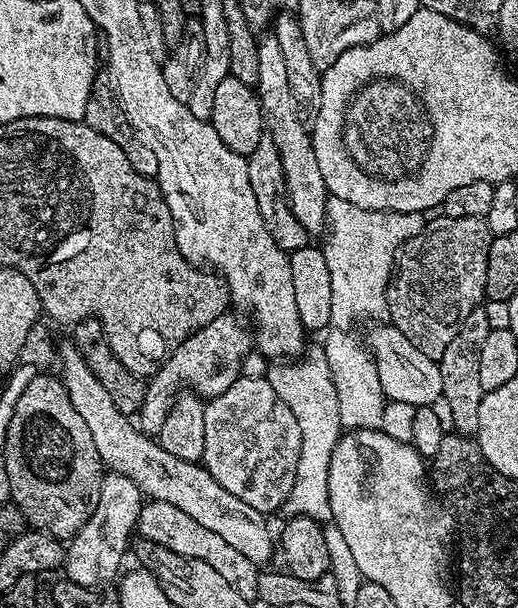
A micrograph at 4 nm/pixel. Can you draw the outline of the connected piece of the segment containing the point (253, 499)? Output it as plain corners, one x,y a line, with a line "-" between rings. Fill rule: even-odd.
241,375
204,408
204,468
230,494
250,505
258,515
277,511
287,501
296,482
301,449
301,429
290,407
282,402
265,376

